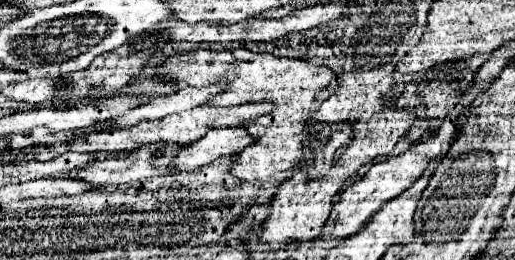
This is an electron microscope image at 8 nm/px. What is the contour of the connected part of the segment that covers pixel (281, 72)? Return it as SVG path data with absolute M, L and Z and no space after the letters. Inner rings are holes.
M198 49L198 51L184 51L184 53L176 53L172 57L168 57L160 69L158 69L158 77L166 77L176 81L176 89L182 87L204 87L210 83L220 83L220 81L228 81L230 87L228 91L216 95L210 105L242 105L242 103L254 103L254 101L270 101L274 103L274 111L258 117L256 121L246 123L244 127L248 129L248 133L252 137L256 137L256 143L246 147L238 159L232 163L232 175L244 181L254 181L254 179L264 179L270 177L278 171L286 171L292 169L300 163L300 157L304 157L304 147L308 143L310 147L310 139L314 137L314 133L310 131L310 123L306 121L310 117L310 107L314 103L314 99L318 97L318 93L322 89L326 89L330 85L330 81L334 79L334 73L330 67L326 65L312 65L306 59L294 59L294 57L276 57L270 53L252 53L248 49L232 49L232 51L206 51L206 49Z

